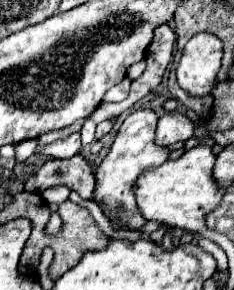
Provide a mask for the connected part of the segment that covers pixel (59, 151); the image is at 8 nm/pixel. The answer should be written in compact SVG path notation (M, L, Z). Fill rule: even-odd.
M72 133L70 137L62 139L62 141L56 141L48 147L38 147L36 153L46 155L46 157L56 157L56 159L68 159L68 157L74 157L80 149L82 149L80 133Z

